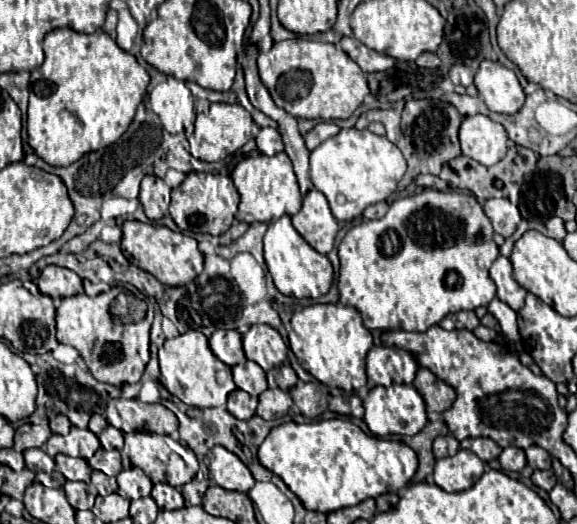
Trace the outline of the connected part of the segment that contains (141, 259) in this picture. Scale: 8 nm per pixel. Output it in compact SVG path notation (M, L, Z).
M138 220L124 222L122 224L122 250L126 258L136 264L140 270L152 274L160 284L164 286L182 286L188 284L190 280L196 278L202 270L202 252L198 250L198 244L194 238L172 232L166 226L154 226L154 224L144 224Z

